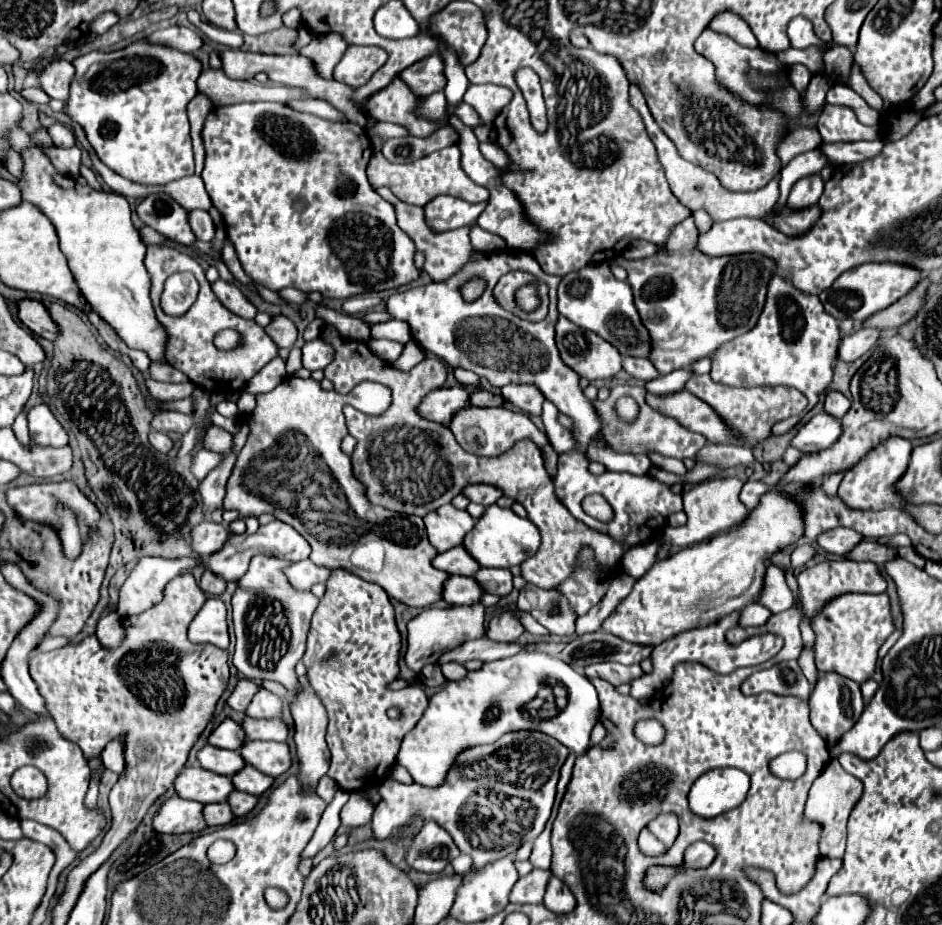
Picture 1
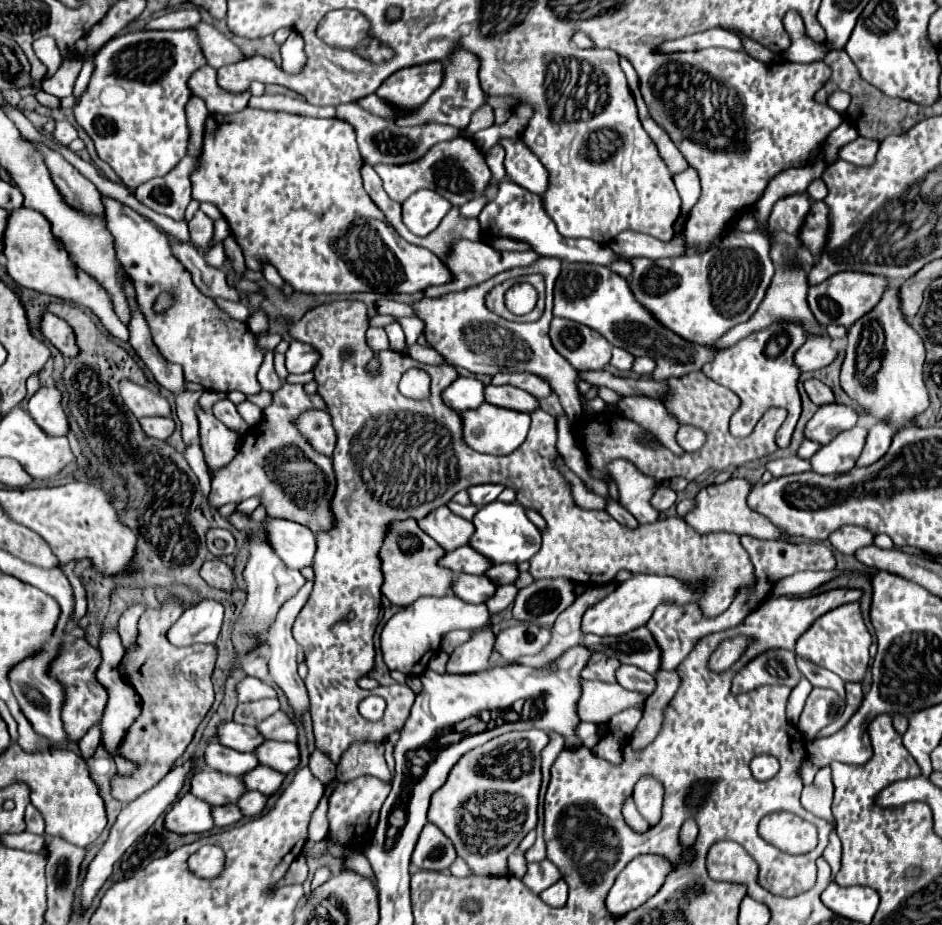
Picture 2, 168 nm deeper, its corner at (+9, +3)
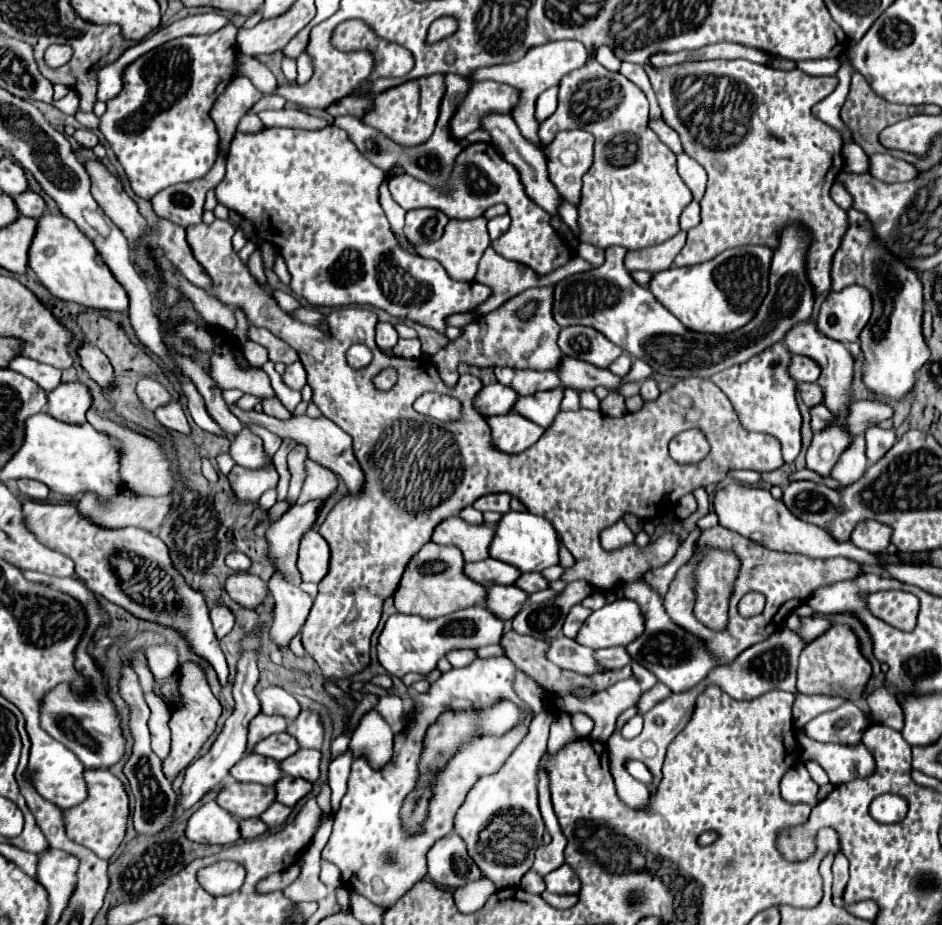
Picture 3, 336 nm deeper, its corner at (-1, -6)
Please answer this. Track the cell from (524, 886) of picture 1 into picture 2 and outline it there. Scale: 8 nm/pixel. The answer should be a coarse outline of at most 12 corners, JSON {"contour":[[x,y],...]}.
{"contour":[[551,860],[529,864],[523,882],[535,894],[561,880]]}

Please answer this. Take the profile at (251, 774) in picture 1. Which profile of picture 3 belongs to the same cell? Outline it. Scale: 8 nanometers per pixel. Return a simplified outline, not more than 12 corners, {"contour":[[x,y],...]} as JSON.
{"contour":[[283,775],[275,785],[275,799],[293,807],[311,791],[305,779]]}

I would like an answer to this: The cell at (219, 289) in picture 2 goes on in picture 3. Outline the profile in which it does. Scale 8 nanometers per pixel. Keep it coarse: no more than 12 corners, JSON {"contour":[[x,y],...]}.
{"contour":[[161,221],[157,245],[199,289],[213,281],[193,257],[185,229]]}

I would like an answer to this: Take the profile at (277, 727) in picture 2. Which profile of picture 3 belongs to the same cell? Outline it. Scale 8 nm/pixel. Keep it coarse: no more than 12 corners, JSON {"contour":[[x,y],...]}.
{"contour":[[301,711],[287,733],[299,747],[321,749],[319,715]]}

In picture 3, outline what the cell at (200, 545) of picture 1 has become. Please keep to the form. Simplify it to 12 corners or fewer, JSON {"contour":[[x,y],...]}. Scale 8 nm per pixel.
{"contour":[[229,553],[227,567],[233,571],[247,571],[251,565],[243,553]]}

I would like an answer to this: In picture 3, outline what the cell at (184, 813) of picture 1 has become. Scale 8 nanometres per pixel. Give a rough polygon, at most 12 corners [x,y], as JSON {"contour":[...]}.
{"contour":[[209,801],[189,817],[185,837],[231,845],[237,817]]}

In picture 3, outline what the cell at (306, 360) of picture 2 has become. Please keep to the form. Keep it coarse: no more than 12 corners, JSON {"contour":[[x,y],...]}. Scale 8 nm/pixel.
{"contour":[[303,363],[289,365],[283,381],[291,389],[303,389],[307,385],[307,371]]}

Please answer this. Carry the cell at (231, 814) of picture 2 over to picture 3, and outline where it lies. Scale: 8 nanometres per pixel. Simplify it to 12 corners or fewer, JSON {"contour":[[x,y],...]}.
{"contour":[[241,819],[243,839],[263,835],[267,825],[261,819]]}

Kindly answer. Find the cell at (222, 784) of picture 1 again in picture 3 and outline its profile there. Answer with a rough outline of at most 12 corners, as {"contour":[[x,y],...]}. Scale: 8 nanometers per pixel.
{"contour":[[225,785],[217,805],[237,819],[259,817],[275,789]]}

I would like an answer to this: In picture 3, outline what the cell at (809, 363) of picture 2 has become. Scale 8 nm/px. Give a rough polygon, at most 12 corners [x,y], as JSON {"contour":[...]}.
{"contour":[[793,355],[789,375],[815,383],[821,367],[811,357]]}

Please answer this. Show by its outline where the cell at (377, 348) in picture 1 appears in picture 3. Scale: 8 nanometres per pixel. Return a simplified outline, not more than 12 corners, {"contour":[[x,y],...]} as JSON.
{"contour":[[377,323],[377,345],[389,351],[397,345],[391,323]]}

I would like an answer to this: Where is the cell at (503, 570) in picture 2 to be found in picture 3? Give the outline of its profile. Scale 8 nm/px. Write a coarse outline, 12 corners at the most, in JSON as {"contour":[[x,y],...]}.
{"contour":[[523,573],[515,585],[525,593],[547,589],[541,573]]}

